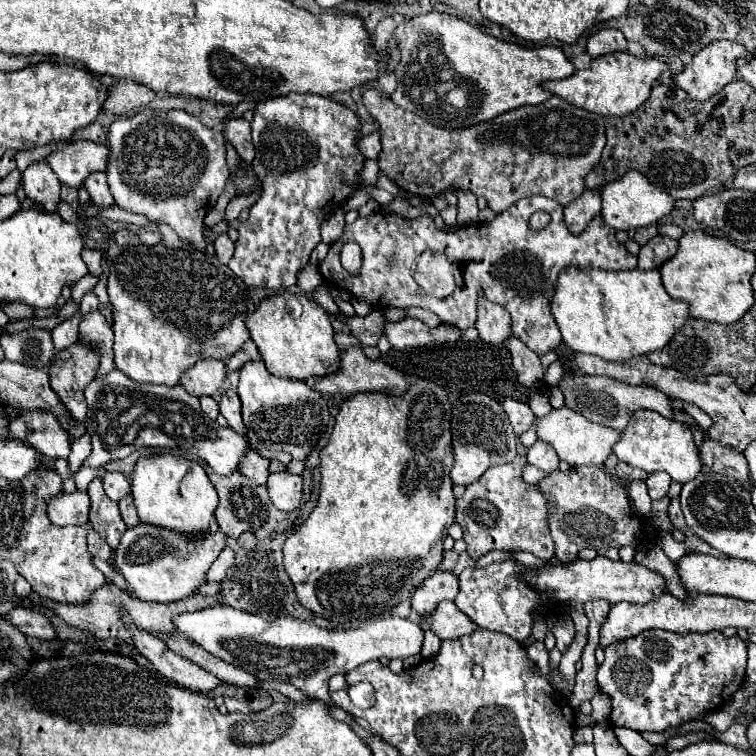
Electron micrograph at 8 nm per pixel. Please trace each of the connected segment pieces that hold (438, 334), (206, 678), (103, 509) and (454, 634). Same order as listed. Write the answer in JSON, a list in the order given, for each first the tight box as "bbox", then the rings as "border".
[{"bbox":[385,318,461,350],"border":[[[405,318],[401,322],[387,322],[385,336],[389,338],[395,350],[413,350],[425,346],[439,346],[447,342],[459,342],[461,330],[449,324],[439,324],[437,328],[429,328],[417,318]]]},{"bbox":[131,628,223,692],"border":[[[131,628],[131,630],[133,630],[137,650],[155,666],[155,670],[163,678],[175,682],[181,688],[193,690],[193,692],[211,692],[223,684],[211,672],[203,670],[201,666],[193,664],[191,660],[165,648],[163,640],[157,640],[155,636],[149,636],[135,628]]]},{"bbox":[87,478,127,552],"border":[[[95,478],[89,484],[87,490],[89,498],[91,498],[91,512],[89,512],[89,522],[91,526],[107,540],[107,544],[113,548],[113,552],[119,546],[121,536],[127,530],[127,524],[123,522],[121,514],[119,514],[119,506],[117,502],[109,500],[109,496],[103,490],[103,480]]]},{"bbox":[419,600,475,640],"border":[[[449,600],[441,602],[435,608],[435,612],[431,612],[429,616],[421,616],[419,628],[423,632],[431,630],[441,640],[459,638],[459,636],[465,636],[475,630],[473,622],[469,622],[469,618],[463,612],[457,612],[455,602],[449,602]]]}]

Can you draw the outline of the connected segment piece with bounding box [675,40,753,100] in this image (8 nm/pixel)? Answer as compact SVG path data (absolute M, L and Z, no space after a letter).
M719 40L719 42L713 42L709 46L705 46L701 52L697 52L693 56L693 62L685 66L683 74L675 76L675 84L679 88L683 88L693 100L709 100L711 96L715 96L717 92L721 92L729 82L735 80L737 76L737 68L735 68L735 62L737 58L747 58L747 56L753 56L747 52L747 48L743 48L741 44L737 42L729 42L729 40Z

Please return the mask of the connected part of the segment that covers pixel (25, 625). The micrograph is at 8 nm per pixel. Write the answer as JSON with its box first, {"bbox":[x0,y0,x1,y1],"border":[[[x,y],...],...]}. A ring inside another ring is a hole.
{"bbox":[9,608,57,640],"border":[[[15,608],[9,612],[9,620],[13,620],[15,624],[19,624],[19,628],[27,634],[27,636],[35,636],[35,638],[45,638],[45,640],[53,640],[57,638],[57,632],[53,628],[53,624],[49,622],[47,616],[35,612],[35,610],[25,610],[25,608]]]}

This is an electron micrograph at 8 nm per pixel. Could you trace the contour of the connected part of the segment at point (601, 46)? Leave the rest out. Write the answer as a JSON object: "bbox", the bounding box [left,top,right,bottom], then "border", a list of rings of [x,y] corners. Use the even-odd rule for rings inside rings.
{"bbox":[587,28,627,58],"border":[[[615,28],[599,30],[587,42],[587,54],[591,58],[599,58],[599,56],[605,56],[605,54],[611,54],[611,52],[619,52],[619,50],[627,50],[627,40]]]}

